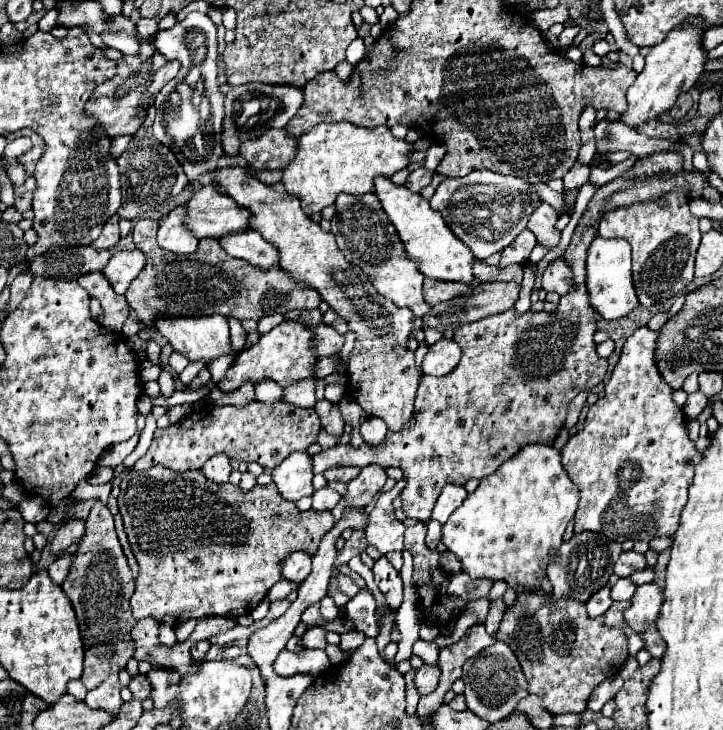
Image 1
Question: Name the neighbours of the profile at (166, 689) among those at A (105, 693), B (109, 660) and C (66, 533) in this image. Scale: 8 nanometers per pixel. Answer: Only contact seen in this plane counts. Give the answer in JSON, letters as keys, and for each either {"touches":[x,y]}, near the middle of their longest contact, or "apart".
{"A":"apart","B":"apart","C":"apart"}

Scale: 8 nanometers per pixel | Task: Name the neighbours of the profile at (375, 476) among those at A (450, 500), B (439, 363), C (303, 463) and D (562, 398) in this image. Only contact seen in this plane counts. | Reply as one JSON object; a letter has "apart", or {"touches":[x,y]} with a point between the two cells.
{"A":"apart","B":"apart","C":"apart","D":{"touches":[374,463]}}

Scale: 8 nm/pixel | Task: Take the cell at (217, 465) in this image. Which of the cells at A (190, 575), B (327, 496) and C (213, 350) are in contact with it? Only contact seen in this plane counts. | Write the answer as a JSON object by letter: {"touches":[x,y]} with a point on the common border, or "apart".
{"A":{"touches":[211,480]},"B":"apart","C":"apart"}

